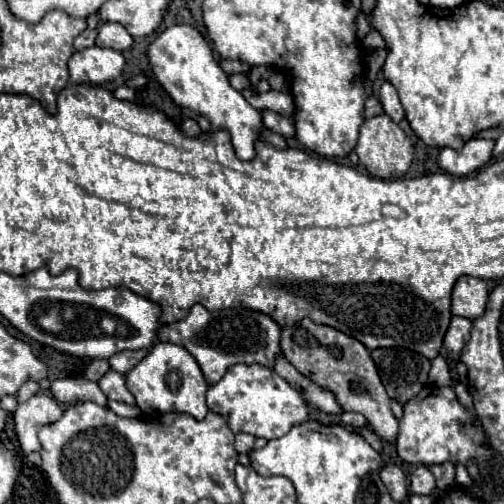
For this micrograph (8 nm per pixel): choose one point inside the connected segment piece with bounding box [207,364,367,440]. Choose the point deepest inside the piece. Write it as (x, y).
(255, 400)

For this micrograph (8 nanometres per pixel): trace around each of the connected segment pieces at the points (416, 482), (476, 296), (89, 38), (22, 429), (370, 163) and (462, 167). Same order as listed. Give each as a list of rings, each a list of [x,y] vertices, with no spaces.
[[[419,466],[411,474],[409,484],[411,484],[411,492],[415,494],[431,494],[431,490],[435,488],[435,478],[427,466]]]
[[[461,276],[453,288],[453,314],[477,320],[485,312],[487,284],[481,278]]]
[[[83,30],[75,42],[73,42],[73,48],[75,50],[85,50],[89,46],[95,46],[95,36],[97,36],[97,30]]]
[[[35,394],[27,402],[19,404],[13,418],[15,418],[15,432],[21,444],[21,450],[25,454],[39,452],[41,442],[37,438],[37,432],[41,426],[47,426],[49,422],[57,422],[61,418],[63,410],[55,402],[55,398],[47,394]]]
[[[387,114],[365,120],[365,124],[361,126],[361,132],[359,132],[359,142],[357,142],[355,152],[359,156],[359,162],[367,168],[367,172],[371,176],[385,178],[385,180],[403,178],[403,174],[409,170],[413,156],[415,156],[415,148],[413,148],[411,140]]]
[[[477,138],[477,140],[465,142],[461,150],[443,148],[437,154],[437,164],[449,176],[467,176],[491,160],[493,146],[495,146],[493,140]]]

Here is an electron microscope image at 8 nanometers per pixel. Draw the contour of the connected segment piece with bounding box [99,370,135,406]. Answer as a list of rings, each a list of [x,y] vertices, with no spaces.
[[[107,372],[101,380],[99,380],[99,386],[101,386],[101,390],[105,392],[105,396],[109,398],[109,400],[117,400],[117,402],[125,402],[125,404],[131,404],[131,406],[135,406],[135,398],[133,398],[133,394],[127,390],[127,386],[125,386],[125,378],[121,376],[121,374],[117,374],[117,372]]]

